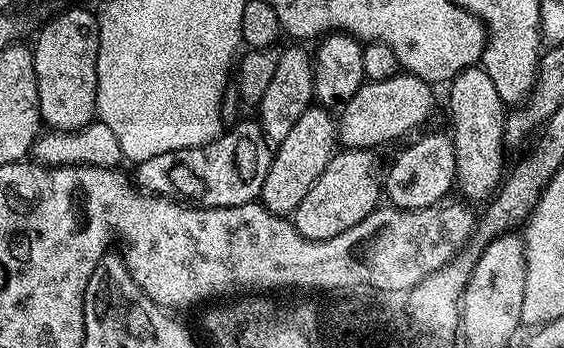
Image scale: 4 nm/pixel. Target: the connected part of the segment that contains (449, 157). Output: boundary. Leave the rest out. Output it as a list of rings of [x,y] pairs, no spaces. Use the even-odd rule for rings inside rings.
[[[447,133],[422,135],[417,142],[410,143],[386,170],[386,198],[399,210],[421,210],[443,203],[455,186],[456,157],[454,144]]]

